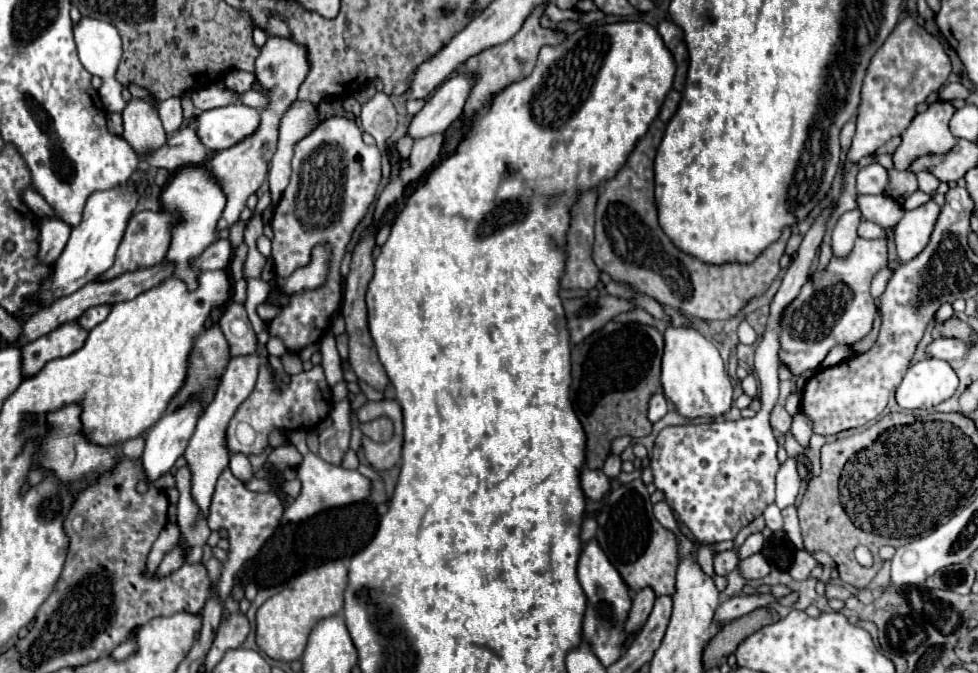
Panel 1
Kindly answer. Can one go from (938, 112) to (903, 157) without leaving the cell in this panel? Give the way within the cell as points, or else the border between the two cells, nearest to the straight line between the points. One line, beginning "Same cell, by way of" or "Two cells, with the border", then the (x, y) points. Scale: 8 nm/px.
Same cell, by way of (923, 135)

